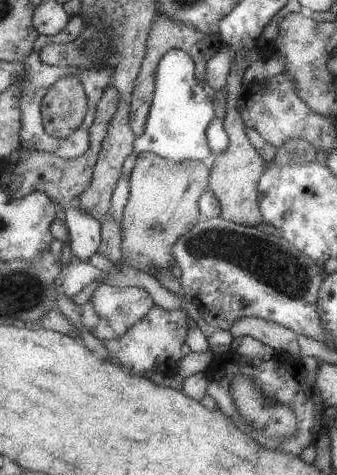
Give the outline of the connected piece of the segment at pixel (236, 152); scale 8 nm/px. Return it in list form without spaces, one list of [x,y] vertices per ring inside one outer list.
[[[254,45],[250,50],[246,50],[242,60],[230,63],[228,76],[226,76],[226,82],[224,83],[226,88],[225,114],[221,120],[229,138],[228,146],[222,155],[208,160],[212,164],[208,178],[208,189],[218,199],[219,216],[237,225],[250,224],[250,226],[258,226],[258,224],[264,224],[258,204],[256,204],[256,184],[267,166],[264,166],[264,162],[262,162],[261,156],[254,148],[253,143],[248,142],[249,138],[246,138],[244,126],[242,126],[242,120],[240,120],[241,112],[237,107],[237,99],[243,93],[241,83],[243,71],[254,61],[266,59],[260,56],[258,50],[260,50],[260,47]]]

